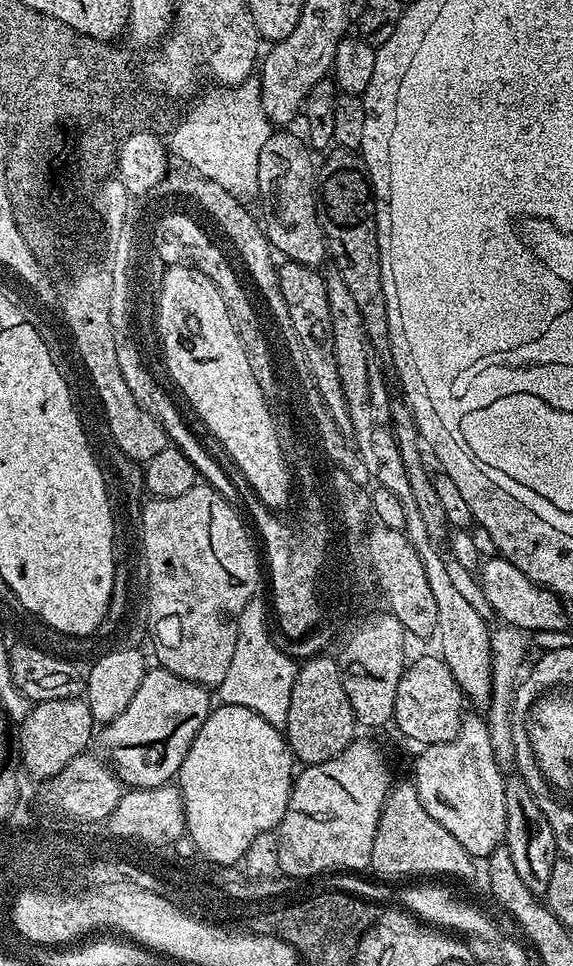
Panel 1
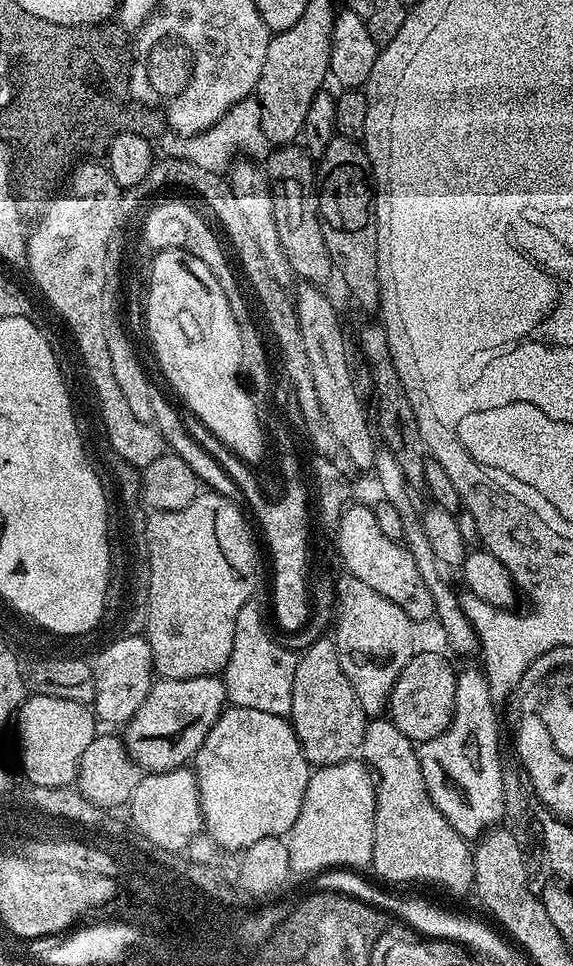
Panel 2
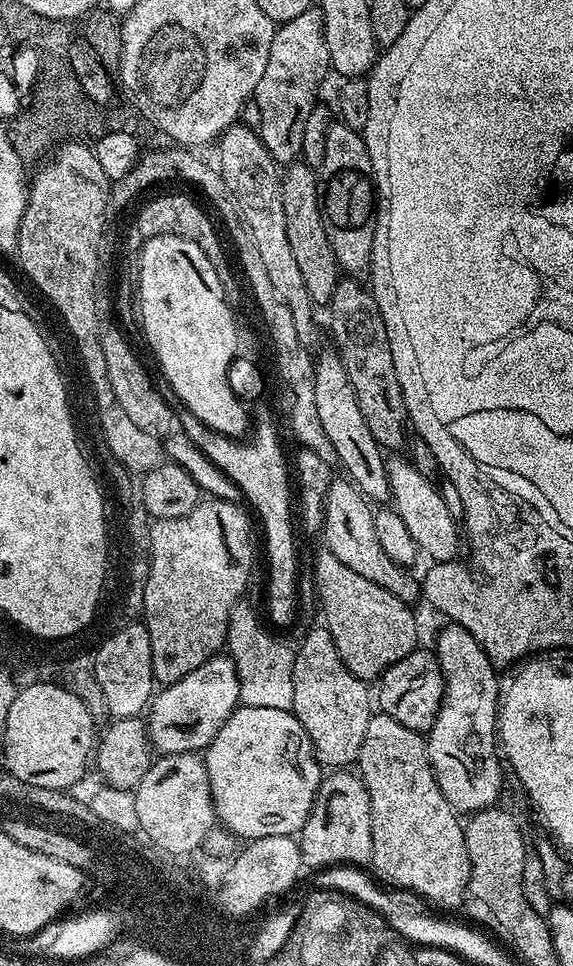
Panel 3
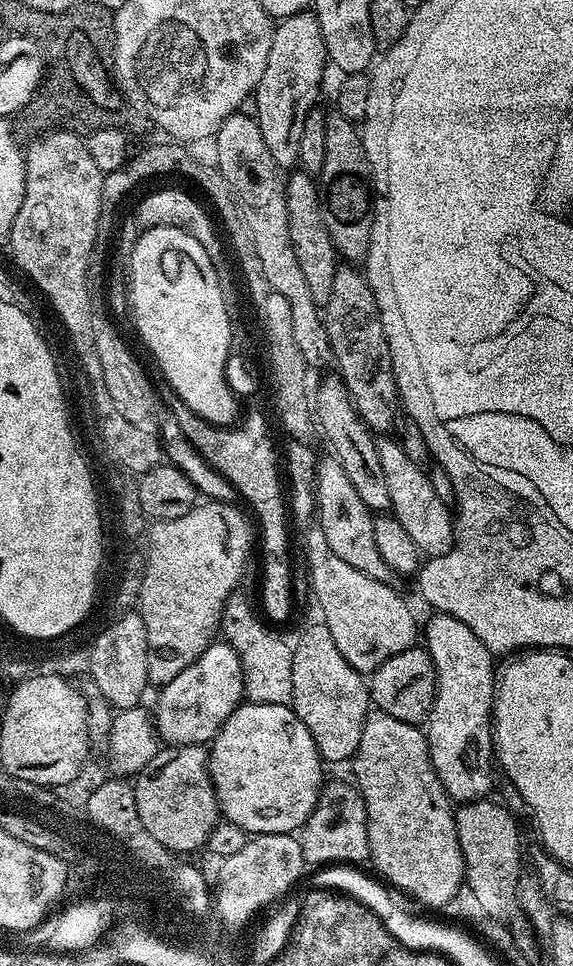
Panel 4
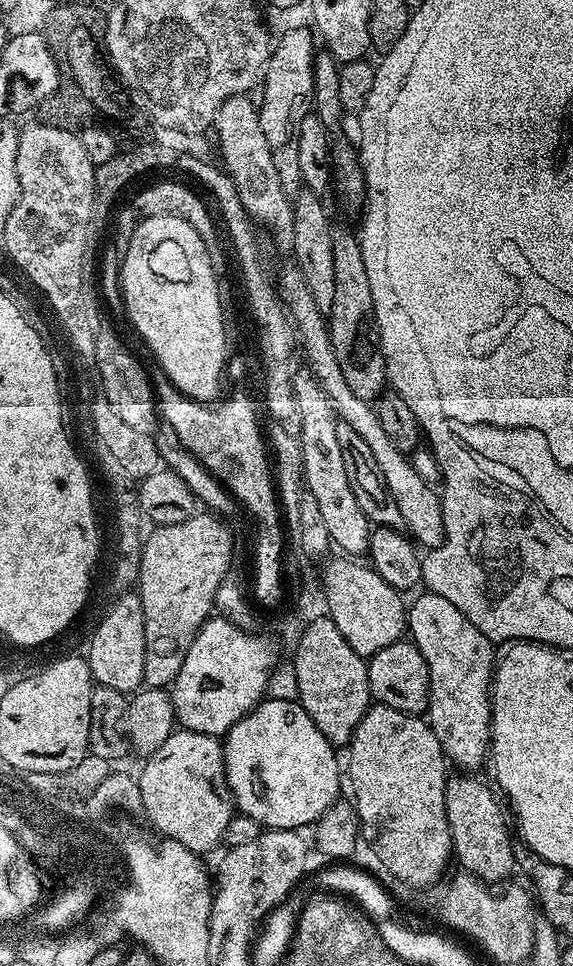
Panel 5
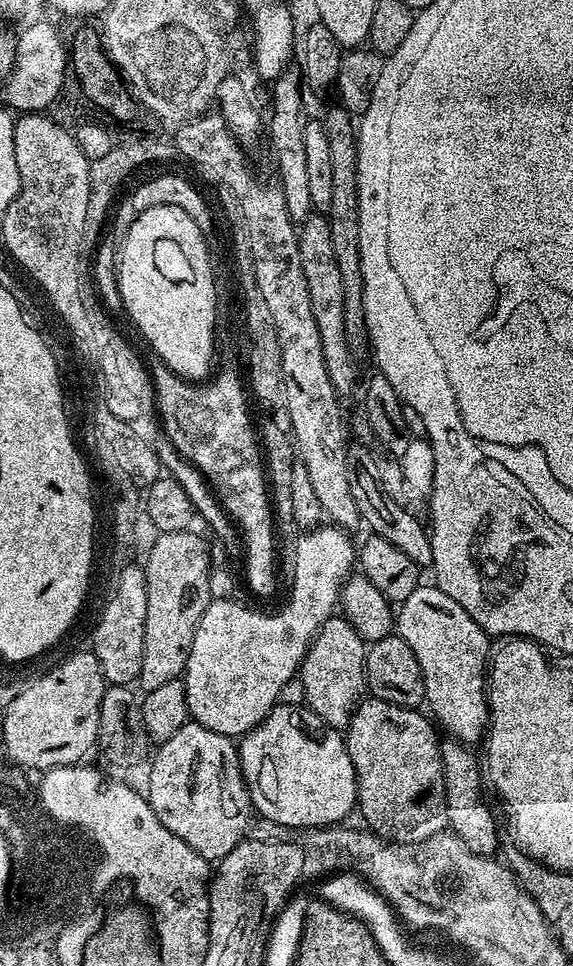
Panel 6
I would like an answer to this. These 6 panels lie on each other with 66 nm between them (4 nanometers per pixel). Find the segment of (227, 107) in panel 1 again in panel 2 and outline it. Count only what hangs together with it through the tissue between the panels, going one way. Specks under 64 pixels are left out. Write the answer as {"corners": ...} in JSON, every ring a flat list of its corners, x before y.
{"corners":[[255,97,239,100,214,126,192,136,177,136,167,133,164,148,167,157,193,162,194,165,211,172,223,173,235,159,237,150,240,154,256,154,267,145,261,128,261,107]]}

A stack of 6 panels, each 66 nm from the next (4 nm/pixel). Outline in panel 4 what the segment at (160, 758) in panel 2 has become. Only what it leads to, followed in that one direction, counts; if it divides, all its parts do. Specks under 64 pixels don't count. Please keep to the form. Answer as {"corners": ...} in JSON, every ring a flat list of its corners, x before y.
{"corners":[[213,642,174,682,159,689,160,701,154,707,156,729,169,745,207,745,245,699,244,670,239,655,227,642]]}

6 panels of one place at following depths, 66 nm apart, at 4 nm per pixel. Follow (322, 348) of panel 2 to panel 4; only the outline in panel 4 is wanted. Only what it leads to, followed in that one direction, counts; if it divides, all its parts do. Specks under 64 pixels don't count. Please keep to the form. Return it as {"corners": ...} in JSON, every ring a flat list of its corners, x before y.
{"corners":[[333,378,326,381,317,392,315,389,314,420,319,431,324,431,324,436,332,447,329,448,331,455,342,462,342,470,346,470,354,490,358,490,358,498,362,498,362,502,366,502,373,513,387,513,390,509,390,494,386,487,386,478,382,475,382,465,378,462,376,439,368,425,356,413,343,380]]}

